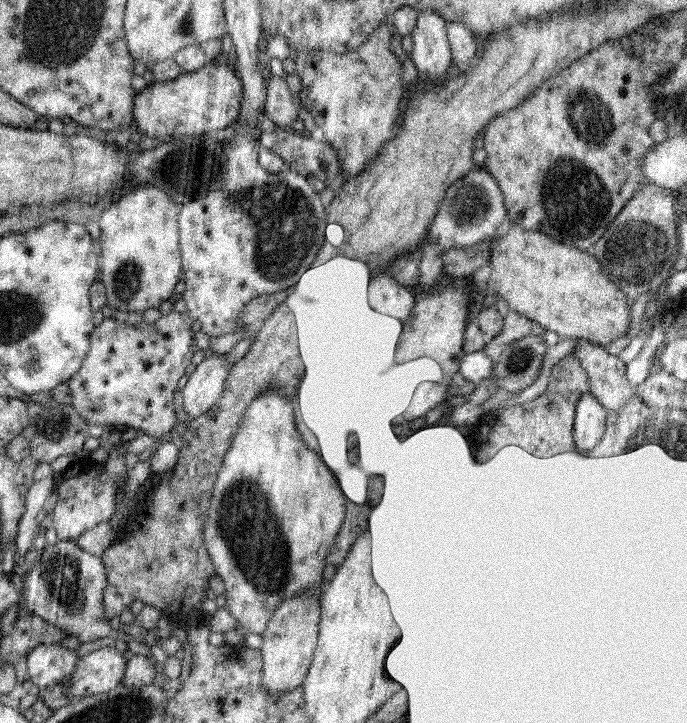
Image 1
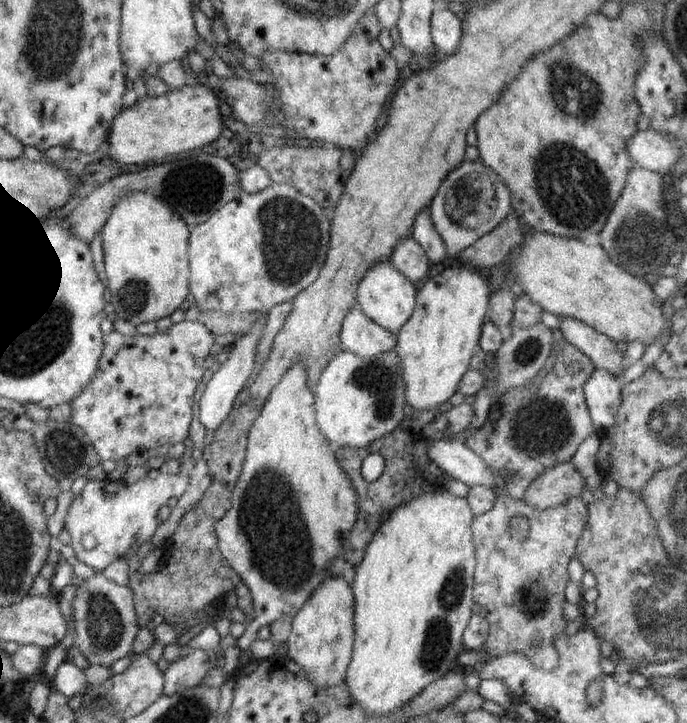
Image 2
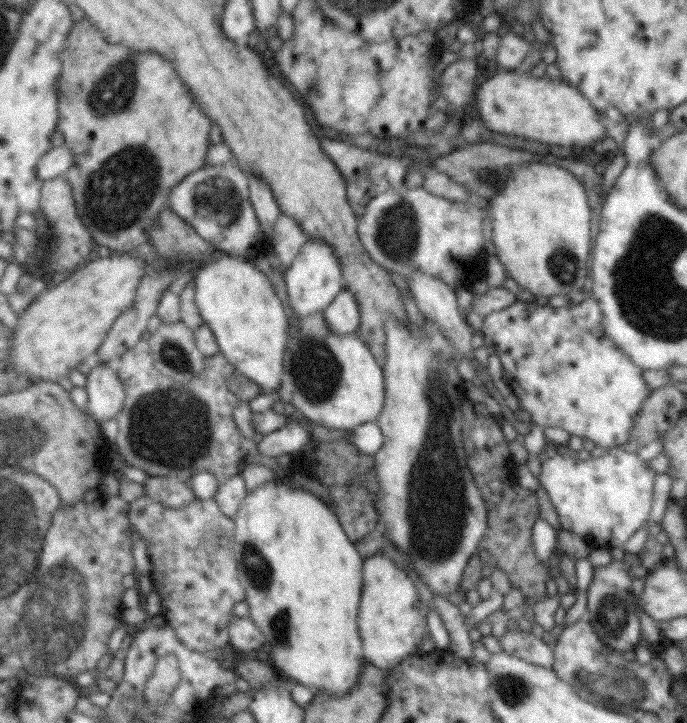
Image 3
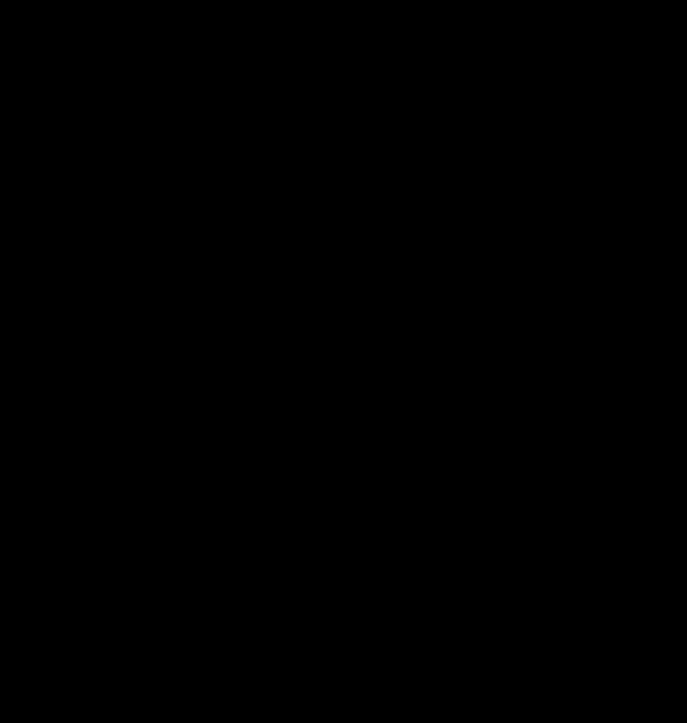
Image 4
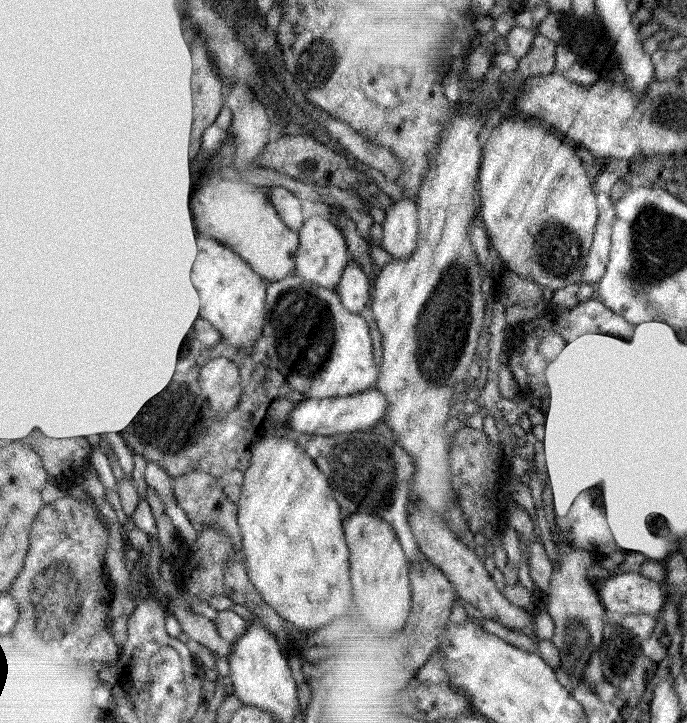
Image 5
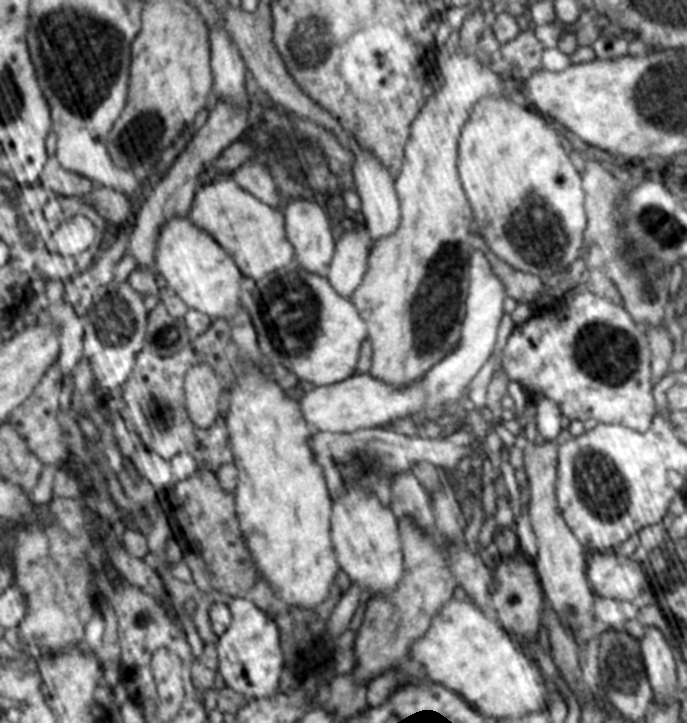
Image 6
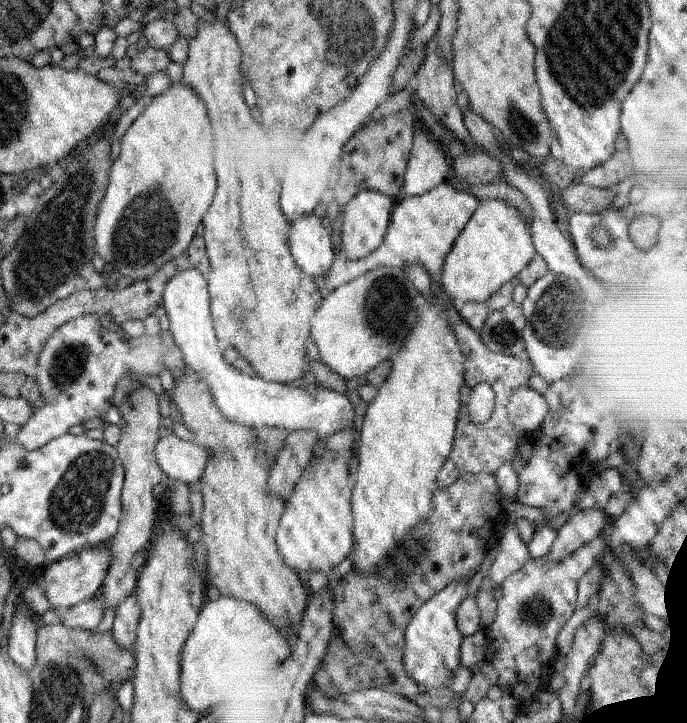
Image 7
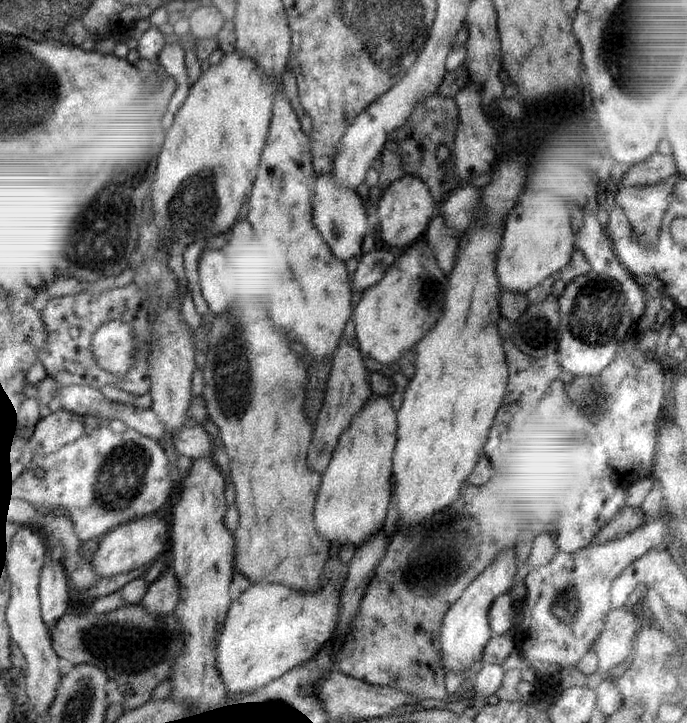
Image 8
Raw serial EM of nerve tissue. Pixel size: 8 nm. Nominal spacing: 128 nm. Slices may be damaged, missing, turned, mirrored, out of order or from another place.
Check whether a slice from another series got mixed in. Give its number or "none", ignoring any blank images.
none

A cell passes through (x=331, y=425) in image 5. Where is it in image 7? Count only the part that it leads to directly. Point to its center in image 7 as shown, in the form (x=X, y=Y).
(x=248, y=401)

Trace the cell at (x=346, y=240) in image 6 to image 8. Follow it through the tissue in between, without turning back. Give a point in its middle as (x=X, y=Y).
(x=342, y=216)

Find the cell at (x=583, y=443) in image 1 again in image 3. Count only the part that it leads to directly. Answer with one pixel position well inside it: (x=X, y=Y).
(x=105, y=394)

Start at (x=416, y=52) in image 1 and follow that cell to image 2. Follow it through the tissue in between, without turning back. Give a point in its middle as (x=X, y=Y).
(x=417, y=7)

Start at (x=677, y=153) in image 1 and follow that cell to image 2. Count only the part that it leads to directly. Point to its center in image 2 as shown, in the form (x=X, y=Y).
(x=659, y=153)

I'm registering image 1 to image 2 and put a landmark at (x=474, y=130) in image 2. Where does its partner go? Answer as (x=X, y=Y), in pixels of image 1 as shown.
(x=477, y=133)

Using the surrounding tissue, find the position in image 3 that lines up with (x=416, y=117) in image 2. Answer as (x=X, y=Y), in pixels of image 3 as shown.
(x=266, y=116)

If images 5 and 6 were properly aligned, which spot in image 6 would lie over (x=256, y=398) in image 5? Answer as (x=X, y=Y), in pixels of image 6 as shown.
(x=247, y=395)

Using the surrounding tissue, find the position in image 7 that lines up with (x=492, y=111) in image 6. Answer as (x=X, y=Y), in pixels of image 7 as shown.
(x=179, y=119)

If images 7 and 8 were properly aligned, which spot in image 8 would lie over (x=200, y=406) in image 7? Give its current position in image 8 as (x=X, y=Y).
(x=236, y=397)

